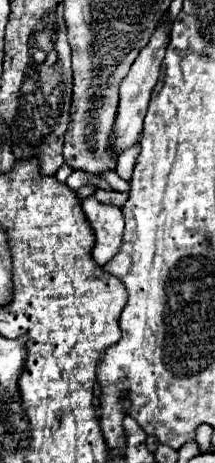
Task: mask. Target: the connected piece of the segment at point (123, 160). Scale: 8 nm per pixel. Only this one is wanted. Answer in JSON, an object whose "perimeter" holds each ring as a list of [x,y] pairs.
{"perimeter":[[[134,145],[130,151],[124,151],[122,155],[118,155],[118,163],[116,163],[116,173],[128,181],[130,175],[132,175],[132,169],[134,169],[134,161],[138,157],[138,145]]]}

